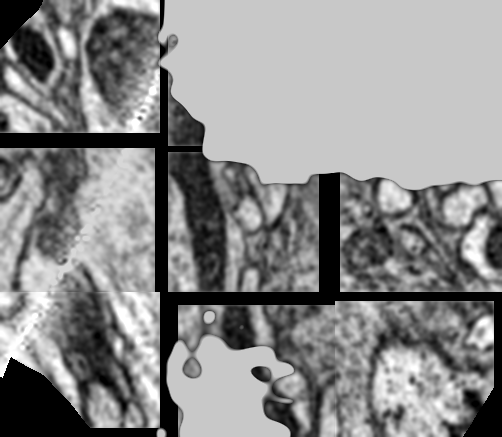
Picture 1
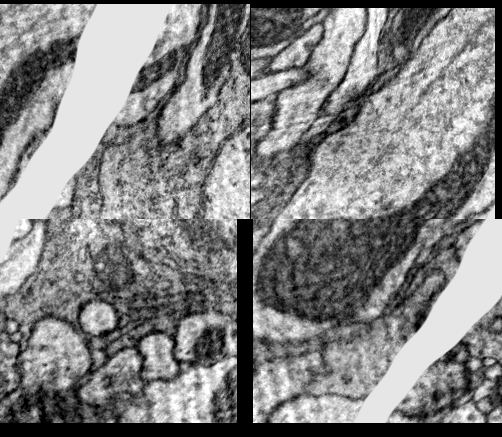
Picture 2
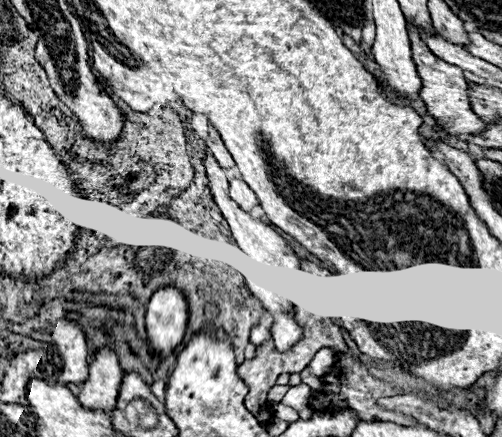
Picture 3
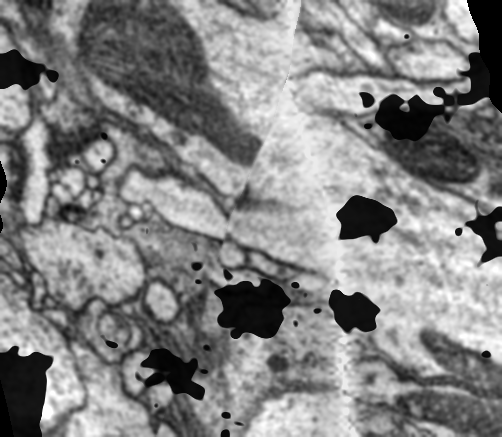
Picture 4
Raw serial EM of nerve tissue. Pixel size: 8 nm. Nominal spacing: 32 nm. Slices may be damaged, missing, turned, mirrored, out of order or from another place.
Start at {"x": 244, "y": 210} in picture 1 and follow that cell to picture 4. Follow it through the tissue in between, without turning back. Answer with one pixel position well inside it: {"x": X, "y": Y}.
{"x": 230, "y": 256}

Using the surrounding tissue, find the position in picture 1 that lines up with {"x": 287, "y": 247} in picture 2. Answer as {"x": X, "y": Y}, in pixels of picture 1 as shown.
{"x": 101, "y": 64}

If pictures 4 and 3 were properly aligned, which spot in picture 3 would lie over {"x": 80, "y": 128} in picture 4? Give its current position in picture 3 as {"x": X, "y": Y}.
{"x": 345, "y": 376}

